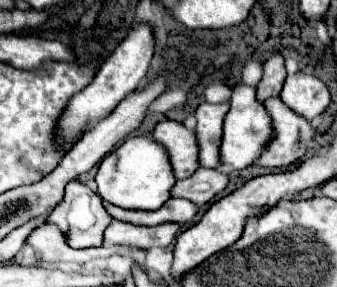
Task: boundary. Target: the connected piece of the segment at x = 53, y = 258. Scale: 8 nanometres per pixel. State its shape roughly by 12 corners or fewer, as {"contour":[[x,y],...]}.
{"contour":[[57,225],[35,229],[31,245],[49,263],[107,259],[119,247],[73,249]]}

